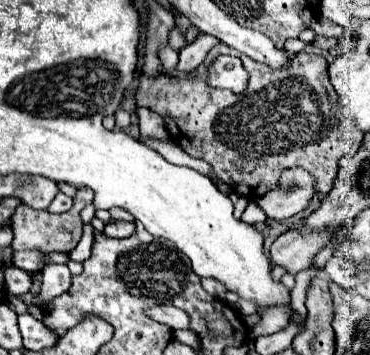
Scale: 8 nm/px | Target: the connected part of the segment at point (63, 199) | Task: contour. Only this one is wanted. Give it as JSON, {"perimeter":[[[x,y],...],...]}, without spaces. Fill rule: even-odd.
{"perimeter":[[[59,192],[59,194],[55,196],[55,200],[49,204],[47,212],[51,212],[51,214],[61,214],[61,212],[69,211],[72,205],[73,199],[63,194],[63,192]]]}

